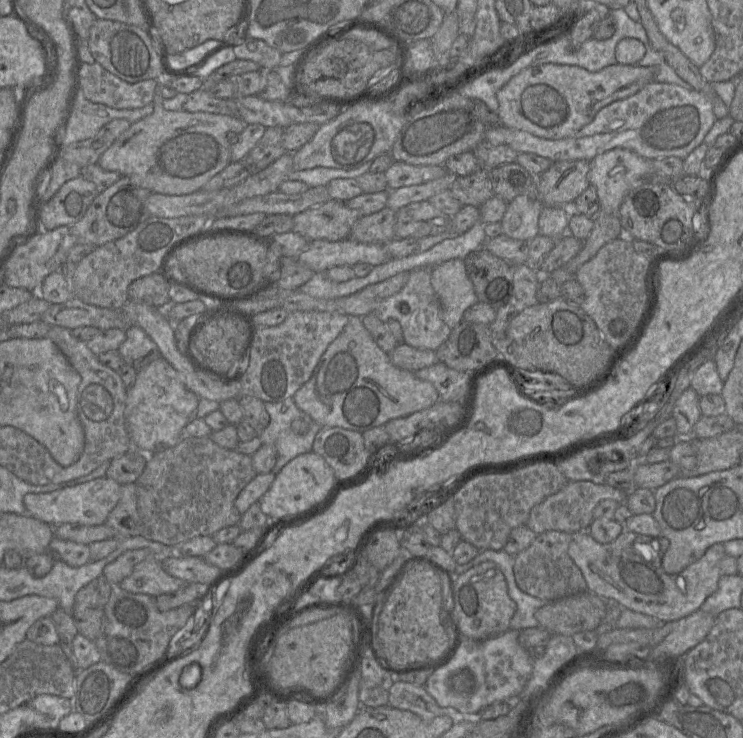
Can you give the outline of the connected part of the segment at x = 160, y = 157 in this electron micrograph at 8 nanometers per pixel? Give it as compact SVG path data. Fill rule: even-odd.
M159 82L153 99L153 113L135 123L131 123L130 128L101 155L97 164L104 170L129 177L134 183L151 193L163 195L190 194L202 189L211 178L231 163L232 145L227 139L227 133L233 132L238 136L244 130L246 124L238 116L187 112L183 109L168 111L162 106L163 100Z

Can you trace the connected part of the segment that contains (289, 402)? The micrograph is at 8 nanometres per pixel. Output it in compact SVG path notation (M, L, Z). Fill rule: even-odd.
M293 397L278 402L264 402L264 406L270 421L258 437L262 444L276 447L277 461L271 472L277 474L298 455L312 451L315 436L322 427L295 404ZM296 418L308 424L306 434L296 434L291 430L290 424Z

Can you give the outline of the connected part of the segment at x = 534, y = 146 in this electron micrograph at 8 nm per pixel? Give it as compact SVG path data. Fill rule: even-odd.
M652 81L636 94L602 108L589 124L572 136L545 139L499 124L487 127L485 140L492 145L507 145L517 153L534 153L552 162L591 161L597 155L615 148L631 150L649 160L667 157L685 159L704 142L715 121L712 101L704 93L676 84Z

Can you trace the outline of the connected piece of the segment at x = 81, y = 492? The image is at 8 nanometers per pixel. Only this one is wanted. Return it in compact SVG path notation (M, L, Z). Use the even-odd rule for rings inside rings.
M107 476L48 493L28 493L24 506L28 514L53 527L64 523L104 524L120 499L121 485Z

